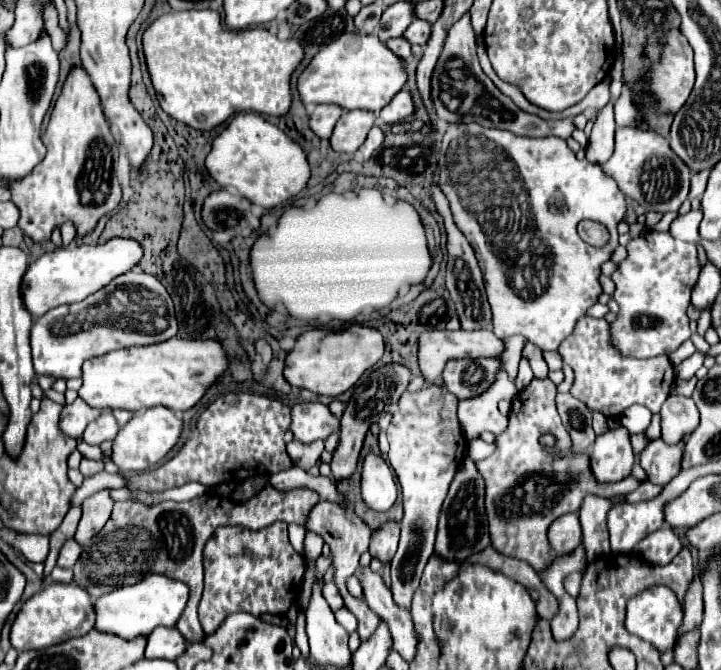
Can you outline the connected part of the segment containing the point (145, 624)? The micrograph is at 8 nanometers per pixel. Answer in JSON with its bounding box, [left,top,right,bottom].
[96,575,190,639]

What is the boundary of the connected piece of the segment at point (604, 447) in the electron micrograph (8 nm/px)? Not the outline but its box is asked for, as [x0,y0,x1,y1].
[590,427,634,483]

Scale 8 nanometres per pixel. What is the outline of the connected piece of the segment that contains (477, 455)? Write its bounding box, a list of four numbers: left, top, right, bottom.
[466,439,496,461]

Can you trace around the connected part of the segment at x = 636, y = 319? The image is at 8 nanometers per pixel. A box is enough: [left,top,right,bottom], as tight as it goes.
[612,231,700,357]

